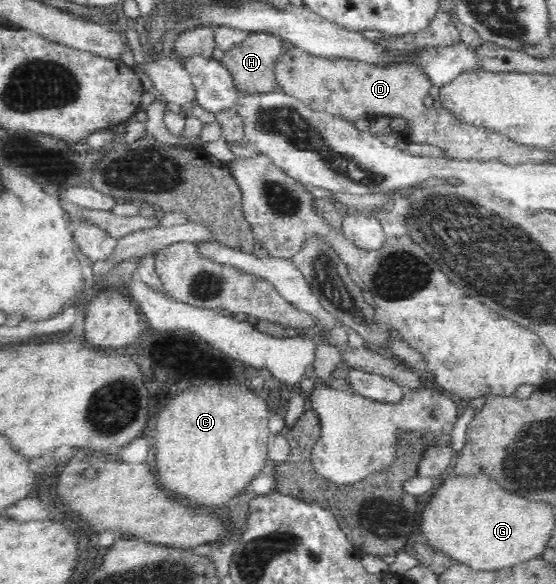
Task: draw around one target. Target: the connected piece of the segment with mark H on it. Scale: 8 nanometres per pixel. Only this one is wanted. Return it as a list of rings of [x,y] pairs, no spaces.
[[[249,32],[246,39],[235,45],[228,53],[224,53],[219,62],[228,70],[239,95],[262,95],[282,91],[274,69],[288,47],[289,45],[278,36],[266,32]]]

